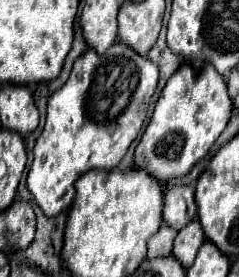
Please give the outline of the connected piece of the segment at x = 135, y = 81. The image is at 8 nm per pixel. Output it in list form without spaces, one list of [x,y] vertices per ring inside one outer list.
[[[114,43],[104,55],[98,55],[94,49],[82,53],[72,73],[62,89],[58,89],[48,99],[48,117],[44,131],[40,133],[34,147],[34,161],[28,171],[28,191],[34,195],[46,217],[56,217],[64,209],[68,209],[76,197],[74,183],[90,169],[114,169],[122,157],[126,155],[132,141],[144,127],[144,119],[150,107],[150,99],[158,85],[158,65],[154,65],[148,57],[134,53],[124,43]]]

